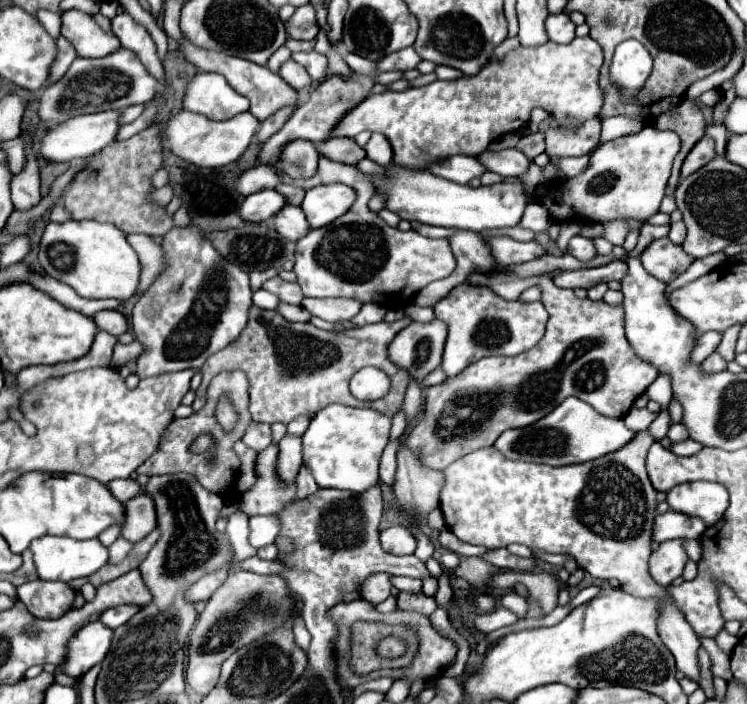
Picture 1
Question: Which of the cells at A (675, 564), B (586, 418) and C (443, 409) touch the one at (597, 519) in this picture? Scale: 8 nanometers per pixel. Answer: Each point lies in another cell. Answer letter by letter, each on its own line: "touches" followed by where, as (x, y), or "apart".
A: touches (651, 575)
B: touches (560, 465)
C: touches (468, 454)

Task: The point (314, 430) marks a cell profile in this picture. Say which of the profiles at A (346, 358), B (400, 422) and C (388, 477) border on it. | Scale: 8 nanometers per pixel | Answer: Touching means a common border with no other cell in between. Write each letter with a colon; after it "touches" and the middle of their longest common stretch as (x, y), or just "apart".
A: touches (354, 406)
B: touches (390, 428)
C: touches (379, 461)

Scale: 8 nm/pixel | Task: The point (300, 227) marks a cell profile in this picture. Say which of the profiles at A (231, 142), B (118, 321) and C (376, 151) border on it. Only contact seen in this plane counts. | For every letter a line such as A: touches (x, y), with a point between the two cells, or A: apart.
A: apart
B: apart
C: apart

